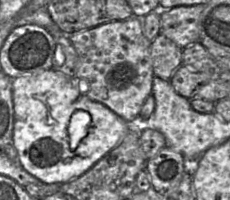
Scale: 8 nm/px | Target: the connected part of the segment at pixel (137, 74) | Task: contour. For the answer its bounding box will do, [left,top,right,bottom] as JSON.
[66,16,154,130]

